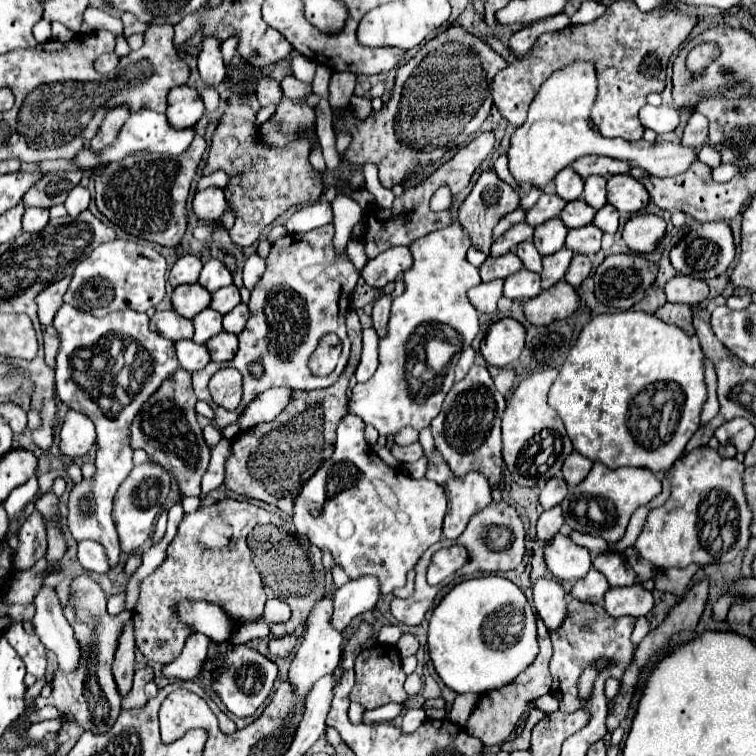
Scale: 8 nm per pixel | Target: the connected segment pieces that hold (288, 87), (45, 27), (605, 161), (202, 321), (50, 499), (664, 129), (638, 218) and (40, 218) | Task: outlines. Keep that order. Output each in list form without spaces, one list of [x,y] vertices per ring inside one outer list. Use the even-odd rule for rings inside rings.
[[[289,75],[281,81],[283,93],[289,98],[302,98],[312,93],[311,85]]]
[[[41,19],[33,27],[32,32],[38,43],[44,43],[51,38],[51,23],[45,19]]]
[[[582,156],[580,160],[576,160],[572,164],[574,172],[580,174],[580,178],[588,178],[588,176],[604,176],[610,178],[614,174],[626,174],[630,164],[622,162],[622,160],[612,160],[606,156]]]
[[[206,308],[204,312],[200,312],[192,322],[194,322],[194,328],[196,328],[192,340],[196,344],[204,344],[206,340],[210,340],[218,332],[222,332],[222,314],[212,310],[212,308]]]
[[[48,492],[36,502],[36,510],[40,510],[42,516],[52,518],[56,514],[56,504],[58,504],[58,498],[54,496],[54,492]]]
[[[646,104],[642,110],[640,110],[640,122],[654,130],[658,136],[662,134],[668,134],[672,130],[676,130],[676,126],[680,124],[680,112],[672,106],[650,106]]]
[[[636,214],[630,218],[622,230],[622,238],[632,252],[646,254],[652,252],[662,236],[664,236],[666,222],[656,214]]]
[[[26,208],[24,212],[24,218],[22,218],[22,228],[24,232],[40,232],[46,224],[48,224],[50,216],[48,216],[48,210],[44,208]]]

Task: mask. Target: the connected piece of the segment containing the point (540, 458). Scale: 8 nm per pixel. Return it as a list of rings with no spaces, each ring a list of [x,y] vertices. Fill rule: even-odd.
[[[554,368],[530,374],[518,384],[502,416],[502,456],[514,482],[520,486],[536,486],[538,480],[558,476],[566,456],[574,450],[560,416],[546,402],[548,390],[556,376],[558,370]]]

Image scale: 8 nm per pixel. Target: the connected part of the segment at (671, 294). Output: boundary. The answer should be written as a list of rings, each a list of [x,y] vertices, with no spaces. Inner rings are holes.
[[[674,276],[666,284],[668,302],[684,302],[690,306],[698,306],[708,298],[708,284],[704,280],[696,280],[692,276]]]

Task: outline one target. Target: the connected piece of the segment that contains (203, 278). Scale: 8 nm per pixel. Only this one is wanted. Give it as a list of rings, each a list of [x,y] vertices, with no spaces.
[[[208,260],[200,272],[200,280],[198,280],[210,294],[214,294],[216,290],[232,284],[232,274],[228,272],[228,268],[220,262],[220,260]]]

